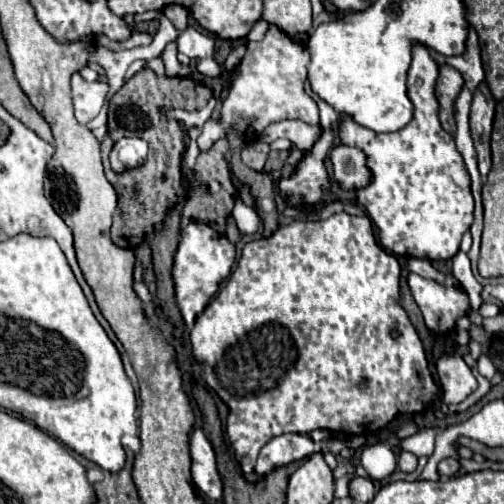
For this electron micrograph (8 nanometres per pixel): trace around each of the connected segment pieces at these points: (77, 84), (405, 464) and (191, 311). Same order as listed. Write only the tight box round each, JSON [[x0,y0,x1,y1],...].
[[71,72,109,124],[399,452,417,472],[173,222,235,327]]

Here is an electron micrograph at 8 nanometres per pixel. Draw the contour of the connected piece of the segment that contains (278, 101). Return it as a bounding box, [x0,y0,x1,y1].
[199,26,319,150]

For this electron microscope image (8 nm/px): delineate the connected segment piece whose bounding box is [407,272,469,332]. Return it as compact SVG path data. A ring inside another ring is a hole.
M419 274L407 278L411 294L423 312L425 324L433 332L443 332L439 320L445 318L445 332L455 328L455 320L469 312L469 298L463 288L443 288L433 280L425 280Z

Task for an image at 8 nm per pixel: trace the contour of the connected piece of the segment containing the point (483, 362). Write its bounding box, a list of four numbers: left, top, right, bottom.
[477,354,495,380]

